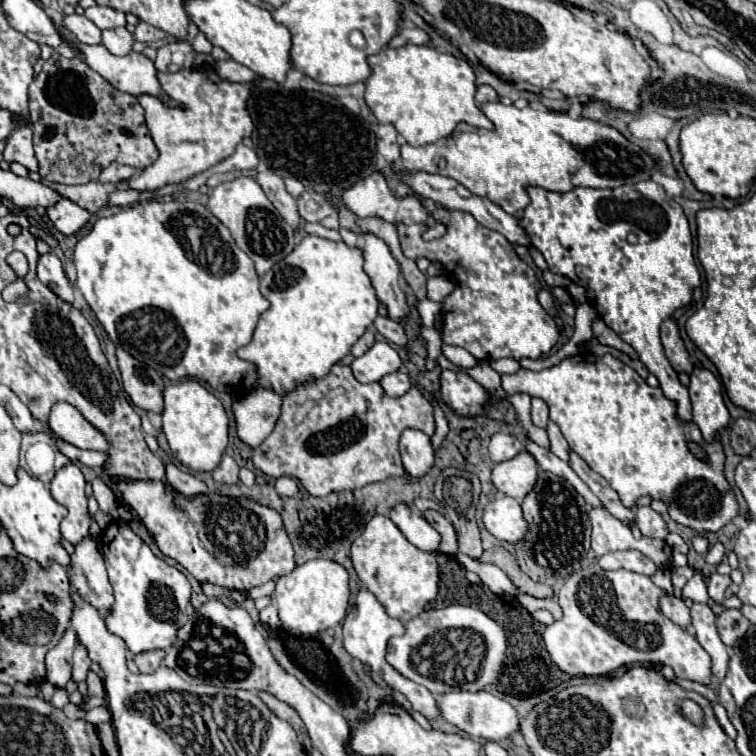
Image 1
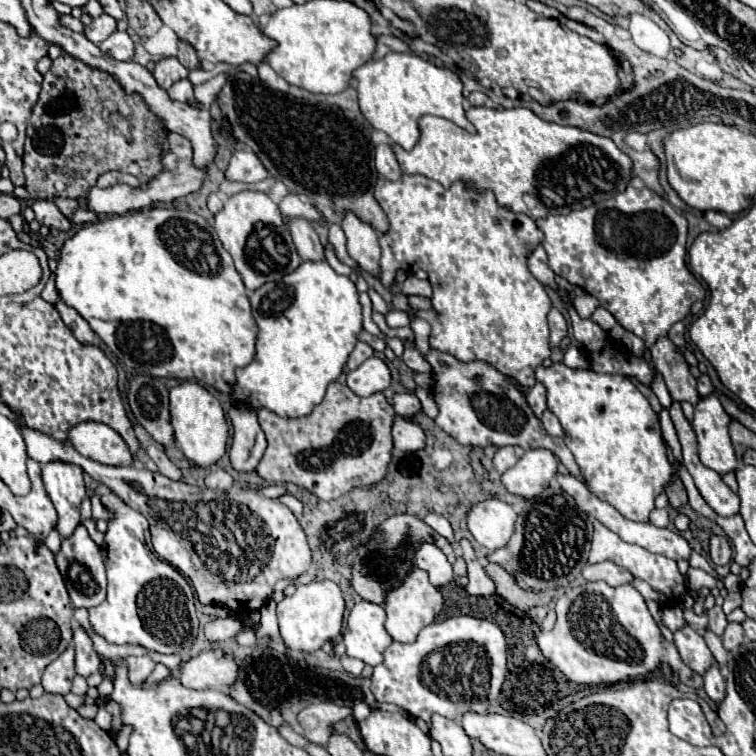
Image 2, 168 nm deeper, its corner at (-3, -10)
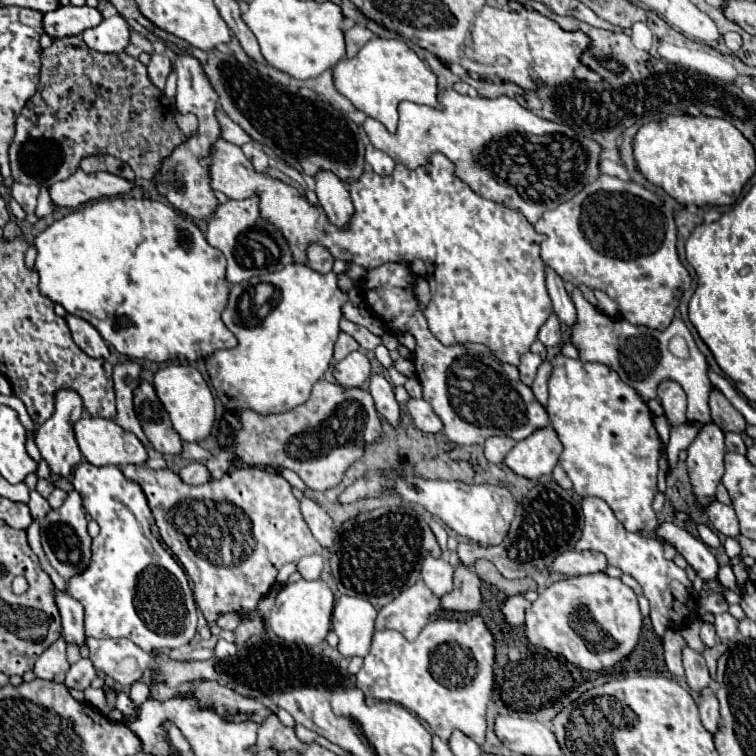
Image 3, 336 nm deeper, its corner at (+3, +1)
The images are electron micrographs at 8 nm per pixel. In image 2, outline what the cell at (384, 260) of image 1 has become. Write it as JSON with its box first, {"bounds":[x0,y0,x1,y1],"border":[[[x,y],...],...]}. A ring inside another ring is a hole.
{"bounds":[342,213,380,279],"border":[[[346,213],[342,221],[342,229],[348,237],[348,255],[362,267],[362,271],[378,279],[380,277],[378,275],[378,263],[380,263],[378,233],[352,213]]]}

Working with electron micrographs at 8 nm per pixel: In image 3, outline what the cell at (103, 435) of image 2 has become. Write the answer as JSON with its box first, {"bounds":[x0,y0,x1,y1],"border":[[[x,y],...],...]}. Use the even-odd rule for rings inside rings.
{"bounds":[74,414,148,466],"border":[[[84,414],[74,424],[74,432],[76,432],[76,440],[78,440],[78,446],[80,446],[82,456],[90,464],[94,464],[94,466],[146,464],[146,460],[148,460],[148,452],[146,452],[144,444],[132,432],[126,432],[124,428],[120,428],[114,420],[106,420],[106,418],[96,418],[96,416]]]}

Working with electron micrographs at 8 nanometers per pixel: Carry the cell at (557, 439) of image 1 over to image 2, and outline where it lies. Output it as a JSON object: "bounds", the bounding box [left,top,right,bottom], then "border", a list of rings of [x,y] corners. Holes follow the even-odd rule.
{"bounds":[542,409,564,437],"border":[[[546,409],[544,411],[544,415],[542,415],[542,425],[544,425],[544,429],[548,431],[548,435],[554,435],[554,437],[562,437],[564,435],[564,431],[562,431],[562,427],[560,427],[560,421]]]}

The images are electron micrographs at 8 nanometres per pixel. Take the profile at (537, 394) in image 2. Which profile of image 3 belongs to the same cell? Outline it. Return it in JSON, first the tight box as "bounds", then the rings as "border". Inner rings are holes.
{"bounds":[518,352,542,386],"border":[[[526,352],[524,356],[520,356],[520,366],[518,366],[518,370],[520,370],[520,380],[522,380],[526,386],[532,384],[540,362],[542,362],[542,358],[540,358],[538,354],[532,354],[532,352]]]}

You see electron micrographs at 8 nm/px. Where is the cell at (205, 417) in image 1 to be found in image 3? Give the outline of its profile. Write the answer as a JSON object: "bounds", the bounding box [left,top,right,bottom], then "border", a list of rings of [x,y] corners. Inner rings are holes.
{"bounds":[152,364,214,442],"border":[[[168,364],[154,374],[152,386],[164,410],[168,412],[174,430],[184,442],[200,442],[210,434],[214,424],[214,398],[206,380],[196,368],[188,364]]]}

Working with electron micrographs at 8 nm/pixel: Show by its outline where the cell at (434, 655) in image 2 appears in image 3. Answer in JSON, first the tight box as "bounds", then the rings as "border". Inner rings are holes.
{"bounds":[356,616,494,744],"border":[[[472,616],[468,622],[458,620],[432,620],[416,640],[408,642],[396,630],[374,632],[372,646],[368,656],[364,656],[364,664],[356,674],[356,688],[364,692],[366,698],[396,702],[418,714],[424,722],[430,724],[432,732],[448,742],[454,730],[460,730],[464,736],[472,738],[476,744],[484,744],[486,740],[486,706],[492,696],[492,666],[494,666],[494,638],[486,628],[480,616]]]}

